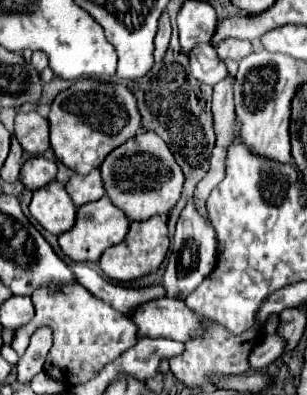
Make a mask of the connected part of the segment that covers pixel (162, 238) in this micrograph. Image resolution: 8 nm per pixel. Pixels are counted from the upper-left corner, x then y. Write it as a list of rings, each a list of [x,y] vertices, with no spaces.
[[[153,216],[153,218],[143,220],[143,222],[131,222],[127,238],[123,242],[119,242],[119,246],[111,246],[99,258],[99,266],[111,280],[129,282],[129,280],[145,276],[149,272],[155,272],[159,268],[159,264],[163,262],[167,250],[169,250],[167,224],[165,224],[165,220],[161,216]]]

